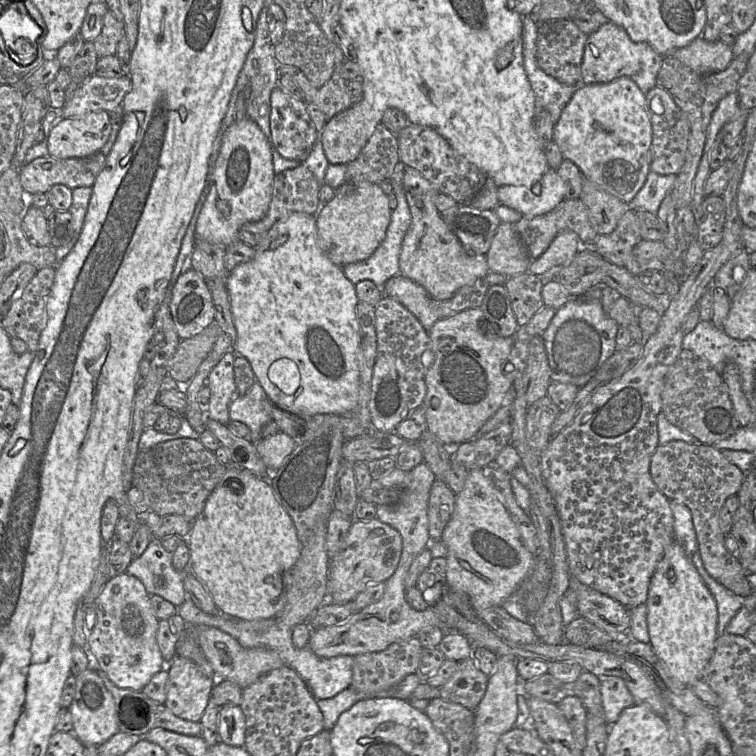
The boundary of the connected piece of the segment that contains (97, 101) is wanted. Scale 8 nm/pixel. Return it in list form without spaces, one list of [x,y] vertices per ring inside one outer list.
[[[97,73],[85,79],[73,98],[61,108],[61,117],[67,118],[97,110],[114,110],[122,105],[125,95],[131,89],[127,75],[102,76]]]

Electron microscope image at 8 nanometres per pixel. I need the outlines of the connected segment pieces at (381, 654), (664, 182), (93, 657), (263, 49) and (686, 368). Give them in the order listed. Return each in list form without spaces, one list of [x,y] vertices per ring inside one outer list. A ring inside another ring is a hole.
[[[417,637],[399,641],[389,645],[385,650],[359,654],[353,657],[352,682],[349,688],[365,695],[382,695],[398,685],[413,673],[418,673],[423,646]]]
[[[650,170],[642,188],[628,203],[630,209],[642,209],[657,215],[663,199],[671,192],[676,179],[677,174],[661,175]]]
[[[124,572],[104,585],[93,607],[96,623],[88,636],[88,648],[91,654],[88,655],[89,668],[96,668],[119,688],[142,691],[150,679],[166,667],[156,639],[159,619],[154,613],[150,595],[138,578]]]
[[[269,2],[262,9],[256,27],[254,44],[247,54],[244,65],[238,75],[237,82],[229,100],[228,109],[224,116],[220,130],[213,142],[211,161],[215,163],[222,145],[223,136],[227,129],[235,122],[244,119],[253,120],[271,142],[270,113],[271,113],[271,92],[279,85],[279,73],[274,55],[274,45],[270,39],[269,21],[273,17],[269,12]]]
[[[682,349],[676,361],[669,369],[661,393],[662,413],[668,421],[680,429],[690,433],[702,444],[714,443],[732,436],[740,427],[728,393],[728,387],[714,367],[694,352]]]

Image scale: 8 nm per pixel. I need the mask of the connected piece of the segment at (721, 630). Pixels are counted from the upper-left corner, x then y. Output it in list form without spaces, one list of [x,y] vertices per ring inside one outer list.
[[[698,549],[691,556],[691,560],[716,600],[718,610],[717,637],[722,636],[726,633],[726,628],[731,619],[744,605],[745,598],[736,595],[709,575],[703,565]]]

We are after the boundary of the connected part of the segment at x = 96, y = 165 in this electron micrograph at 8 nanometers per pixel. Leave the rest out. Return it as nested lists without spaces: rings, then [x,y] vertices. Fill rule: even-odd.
[[[101,151],[87,157],[55,158],[51,155],[38,157],[23,164],[19,169],[23,189],[31,194],[47,193],[56,184],[64,184],[71,189],[77,187],[92,187],[97,176],[106,163],[106,157]]]

